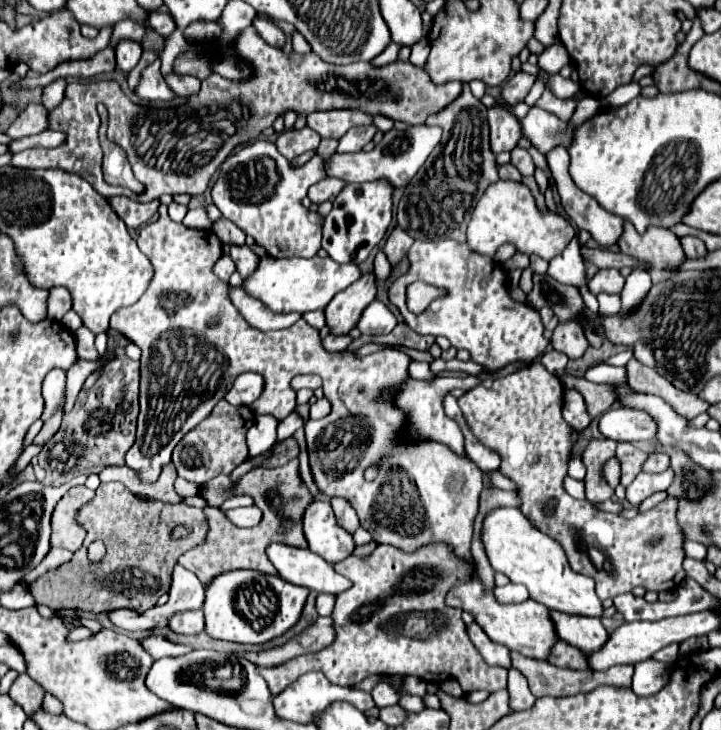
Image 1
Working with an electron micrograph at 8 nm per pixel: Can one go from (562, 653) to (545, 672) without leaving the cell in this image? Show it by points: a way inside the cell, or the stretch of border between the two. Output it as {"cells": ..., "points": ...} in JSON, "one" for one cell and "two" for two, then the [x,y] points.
{"cells":"two","points":[[548,661],[549,663],[556,665],[557,667],[562,667],[565,669],[583,671],[592,670]]}

